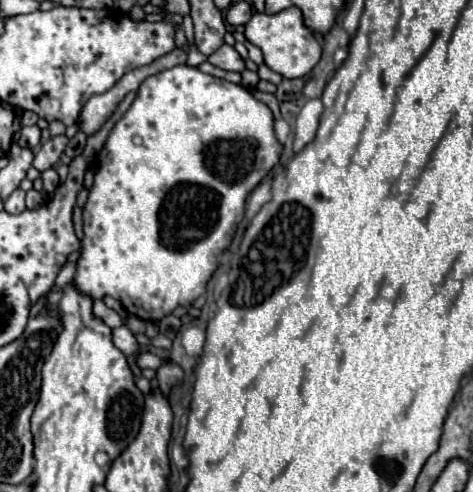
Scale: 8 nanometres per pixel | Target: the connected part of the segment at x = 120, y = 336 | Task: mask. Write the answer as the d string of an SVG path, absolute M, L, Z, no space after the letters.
M116 327L114 329L114 345L124 353L124 355L134 355L138 351L138 341L132 335L128 327Z

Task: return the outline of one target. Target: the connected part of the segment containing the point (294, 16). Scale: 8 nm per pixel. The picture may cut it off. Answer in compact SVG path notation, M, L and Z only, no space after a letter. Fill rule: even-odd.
M298 7L284 9L276 15L266 15L266 13L254 13L252 19L246 23L246 39L254 45L258 45L264 53L266 65L284 75L286 79L302 77L312 71L312 67L320 61L322 55L322 45L318 37L304 25L302 11Z

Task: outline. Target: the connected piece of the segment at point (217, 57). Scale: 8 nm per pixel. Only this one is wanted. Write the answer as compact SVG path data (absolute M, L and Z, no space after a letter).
M222 45L216 53L212 53L208 57L208 61L220 69L226 69L226 71L238 71L242 73L246 69L242 57L238 55L238 51L232 47L232 45Z

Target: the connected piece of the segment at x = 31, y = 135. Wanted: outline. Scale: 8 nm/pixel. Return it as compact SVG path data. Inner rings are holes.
M36 125L32 127L24 127L20 131L20 139L18 139L20 147L28 147L28 149L36 149L40 145L40 129Z

